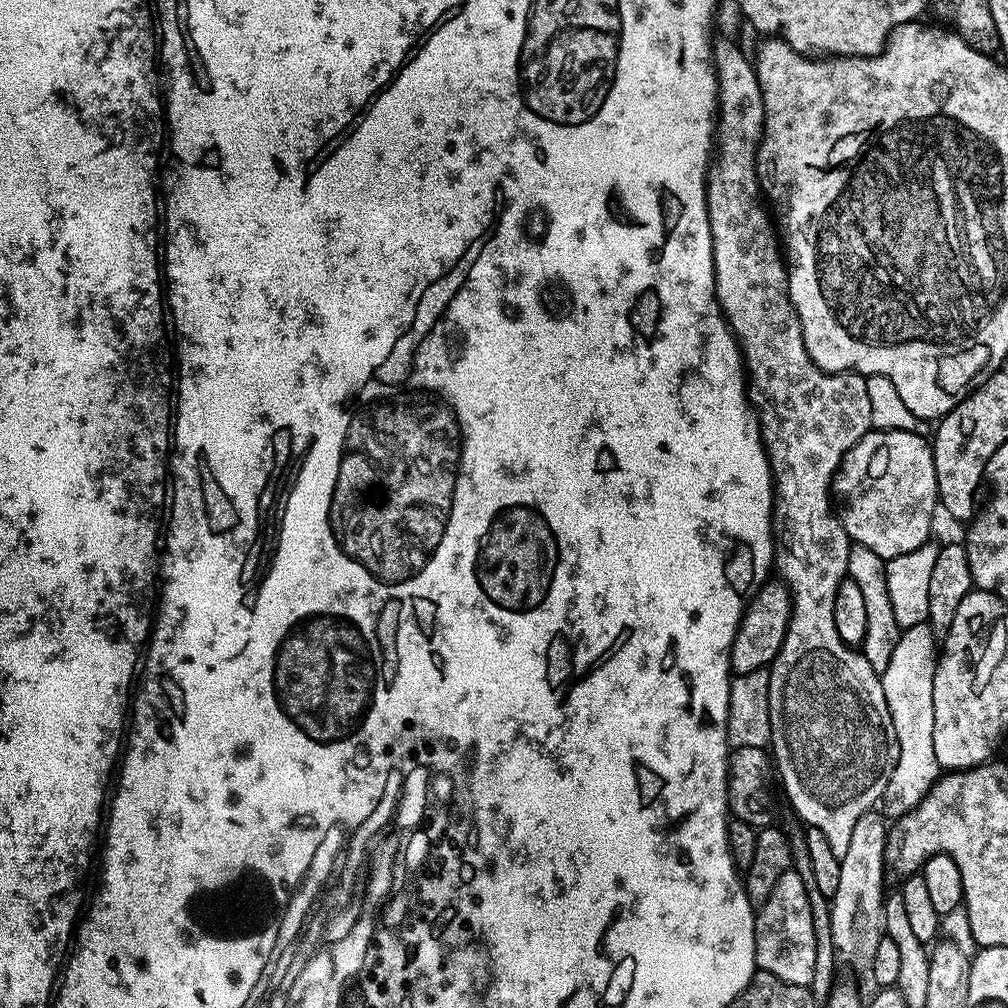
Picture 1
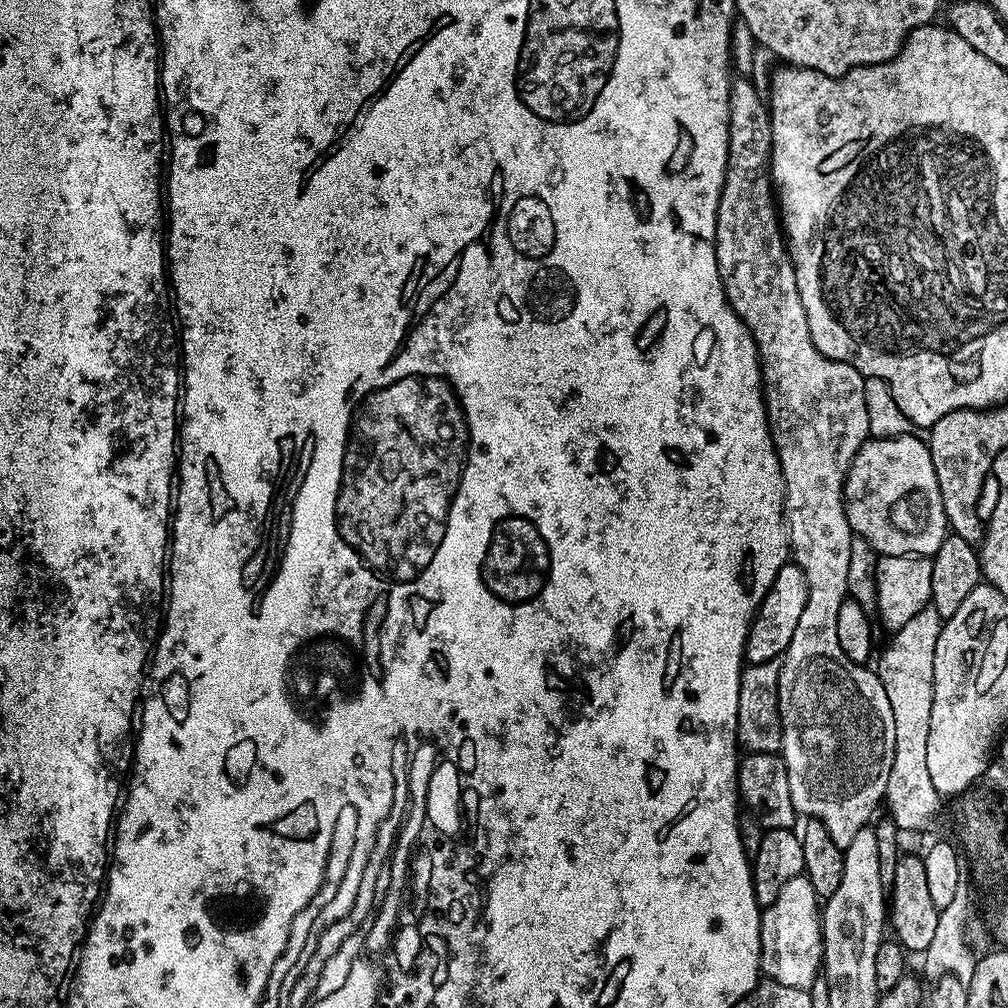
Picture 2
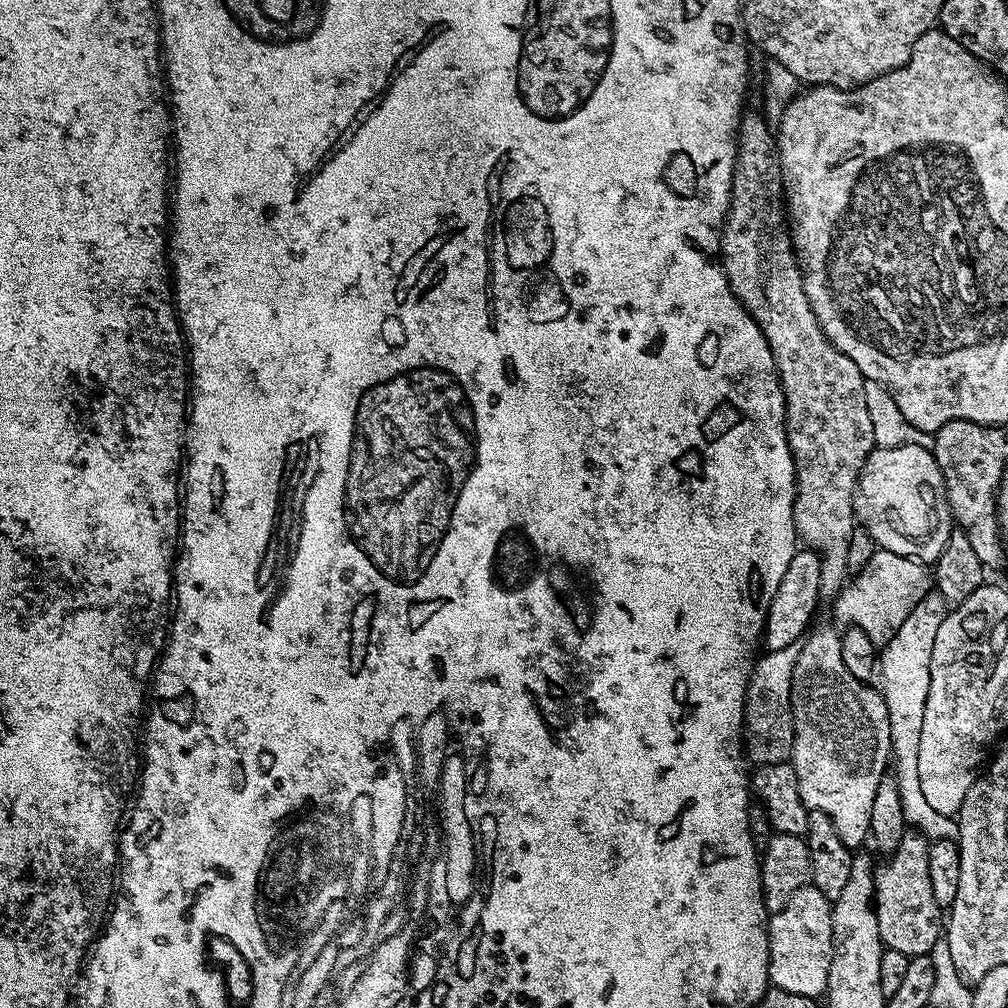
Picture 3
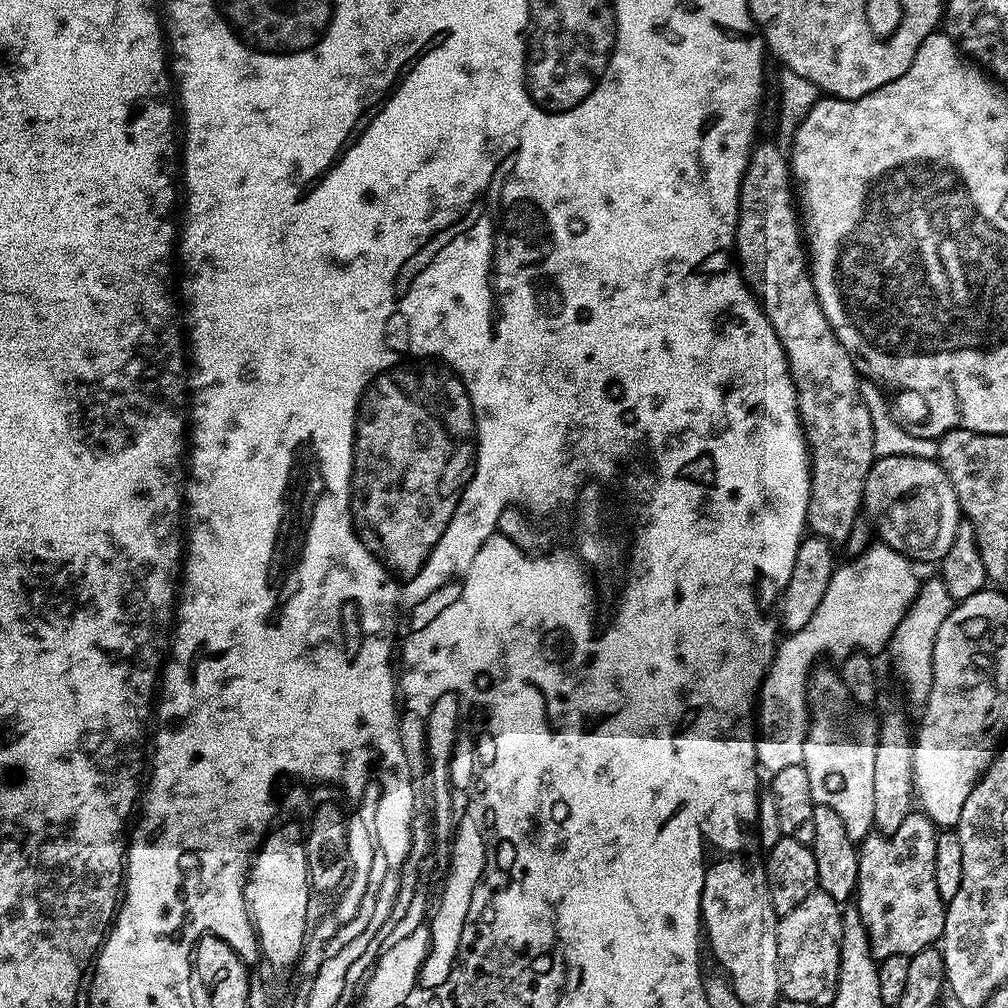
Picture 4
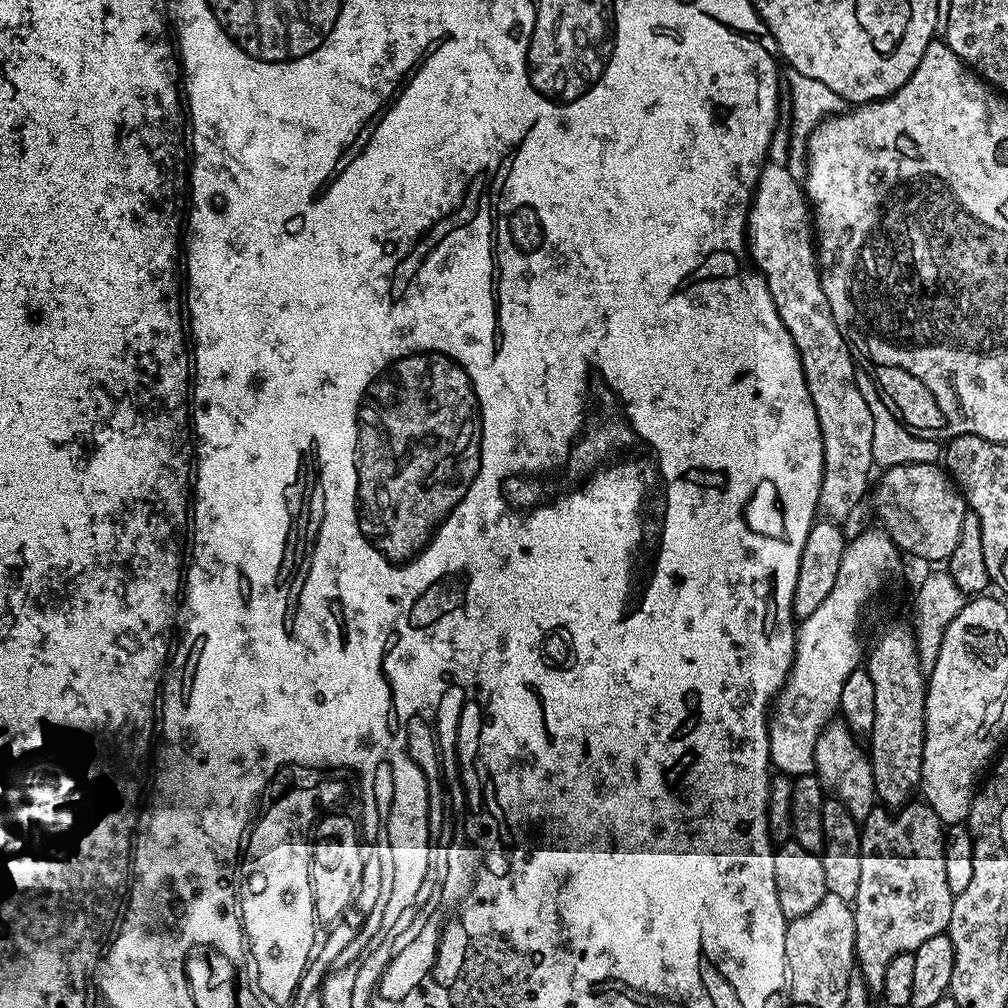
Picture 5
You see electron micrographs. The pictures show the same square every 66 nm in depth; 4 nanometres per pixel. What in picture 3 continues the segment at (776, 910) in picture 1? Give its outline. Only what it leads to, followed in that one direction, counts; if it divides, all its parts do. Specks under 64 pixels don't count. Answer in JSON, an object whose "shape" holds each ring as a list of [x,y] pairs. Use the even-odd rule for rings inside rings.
{"shape":[[[809,882],[794,890],[794,894],[790,894],[790,902],[786,902],[782,910],[773,912],[768,917],[768,979],[771,987],[781,988],[790,994],[823,997],[828,990],[831,957],[832,901],[826,898],[826,894],[822,894],[822,890],[818,890]]]}

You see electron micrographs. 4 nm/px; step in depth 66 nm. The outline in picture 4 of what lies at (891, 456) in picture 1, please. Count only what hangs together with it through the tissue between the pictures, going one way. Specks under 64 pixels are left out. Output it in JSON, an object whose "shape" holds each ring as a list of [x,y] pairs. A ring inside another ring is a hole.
{"shape":[[[922,457],[873,459],[872,469],[866,478],[862,508],[874,525],[875,535],[916,562],[943,560],[946,550],[950,550],[954,542],[954,534],[962,519],[960,503],[950,478],[946,478],[935,459]]]}

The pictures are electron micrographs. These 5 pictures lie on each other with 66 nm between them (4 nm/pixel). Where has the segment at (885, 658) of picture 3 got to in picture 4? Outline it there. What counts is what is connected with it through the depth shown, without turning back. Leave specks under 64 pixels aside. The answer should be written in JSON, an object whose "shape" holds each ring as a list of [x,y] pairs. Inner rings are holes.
{"shape":[[[939,578],[925,579],[914,602],[906,610],[902,622],[898,622],[898,630],[894,630],[892,635],[892,660],[900,667],[900,676],[904,679],[904,692],[908,695],[909,702],[916,706],[923,706],[928,701],[934,678],[934,638],[938,638],[938,626],[946,622],[953,607],[954,601],[950,590],[946,590],[946,582]]]}

